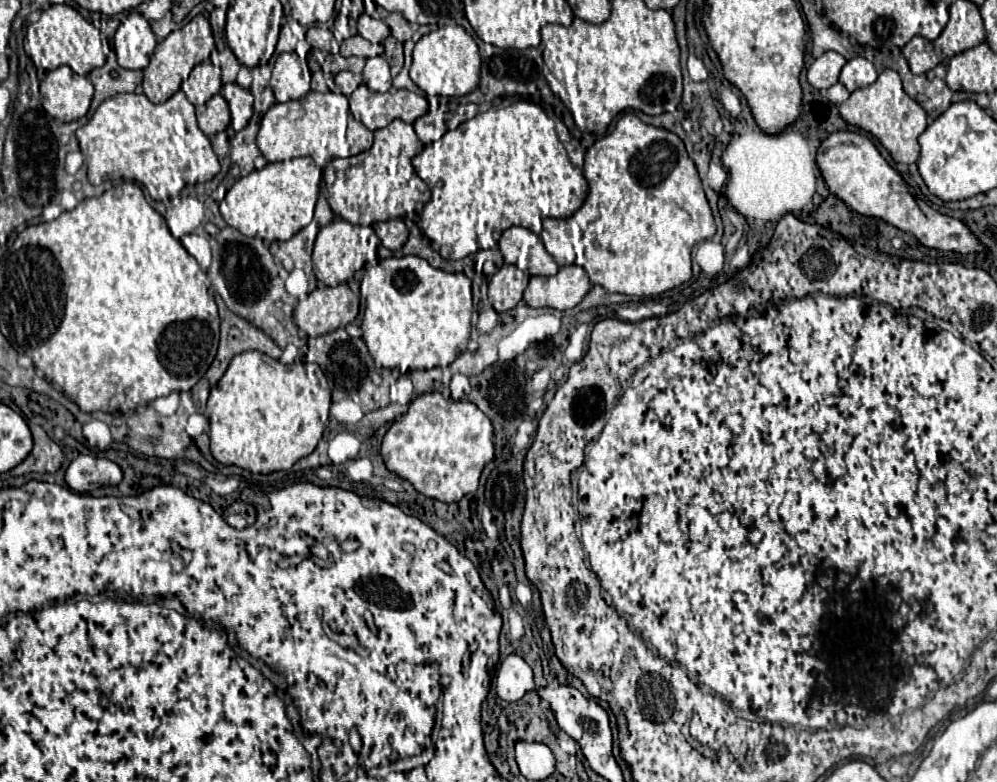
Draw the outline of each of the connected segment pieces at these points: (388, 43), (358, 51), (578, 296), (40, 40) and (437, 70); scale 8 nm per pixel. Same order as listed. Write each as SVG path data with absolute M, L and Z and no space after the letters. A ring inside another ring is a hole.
M389 35L383 41L383 47L385 47L385 59L391 65L391 75L395 77L401 71L401 67L404 64L403 44L397 41L393 35Z
M355 35L355 37L349 37L341 43L341 55L343 57L351 57L351 55L357 55L357 57L371 57L371 43L367 39L363 39L361 35Z
M569 265L561 267L557 275L551 277L531 277L529 287L523 293L523 299L529 307L541 309L571 309L583 301L587 291L591 289L589 277L583 267Z
M51 5L47 11L41 13L39 21L29 23L23 47L39 71L51 71L67 65L77 75L89 75L95 67L101 67L105 63L99 29L85 21L71 5Z
M447 25L423 35L415 43L411 79L429 97L431 95L459 97L471 93L479 85L479 67L481 67L481 57L473 37L461 25Z

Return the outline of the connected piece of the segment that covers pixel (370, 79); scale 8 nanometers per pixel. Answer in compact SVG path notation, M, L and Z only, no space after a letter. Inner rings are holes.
M383 57L367 59L367 65L363 69L363 83L375 93L385 93L385 91L391 89L389 65Z

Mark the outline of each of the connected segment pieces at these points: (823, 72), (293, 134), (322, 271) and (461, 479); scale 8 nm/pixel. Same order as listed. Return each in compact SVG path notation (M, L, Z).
M827 51L819 59L815 59L815 63L809 67L807 79L815 89L829 89L839 81L839 73L843 65L845 65L843 55L835 51Z
M309 91L299 101L275 103L263 115L261 129L257 135L257 147L269 163L309 155L321 169L321 180L323 169L331 159L357 155L370 149L371 145L373 145L373 132L353 117L349 111L347 97L317 91Z
M337 219L323 227L317 235L315 249L313 249L313 271L315 277L321 283L335 287L339 283L345 283L349 277L363 269L367 263L377 263L377 248L380 243L374 230L370 226L351 225L343 219Z
M437 391L415 397L403 419L389 427L381 445L381 457L391 473L397 473L401 479L409 481L419 493L443 503L457 503L467 493L477 491L481 471L493 459L493 451L493 425L489 417L477 405L469 401L443 399L443 395Z

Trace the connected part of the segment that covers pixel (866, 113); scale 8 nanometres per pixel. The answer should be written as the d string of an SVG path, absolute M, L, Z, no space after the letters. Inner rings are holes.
M885 69L885 71L881 71L881 75L877 77L877 81L873 85L853 91L851 97L839 107L839 113L847 123L861 127L863 131L867 131L875 139L879 139L879 143L891 153L893 159L899 159L907 165L917 161L917 157L919 157L917 139L927 127L927 113L915 99L911 99L903 91L897 71Z

